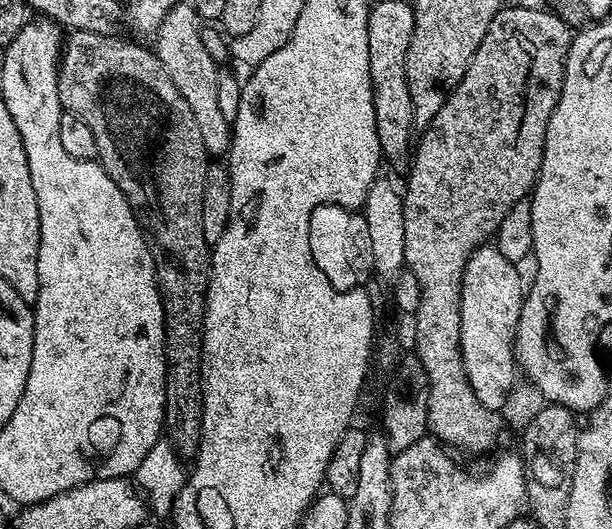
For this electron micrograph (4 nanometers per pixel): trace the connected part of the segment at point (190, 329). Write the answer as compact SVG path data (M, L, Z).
M77 32L63 41L60 54L60 77L58 78L58 98L60 107L65 112L74 114L90 126L94 134L94 143L98 145L96 160L110 174L114 186L122 190L126 202L131 206L132 213L136 215L136 221L140 224L140 230L144 233L144 239L148 242L148 248L152 251L152 261L156 267L156 288L160 292L160 301L164 311L164 361L166 362L166 398L164 399L164 432L167 439L171 440L173 448L180 453L181 457L195 457L200 449L200 431L202 430L202 410L204 409L204 379L200 376L202 366L202 346L204 345L204 311L206 310L206 298L208 297L208 274L212 267L210 255L210 237L202 234L202 226L206 222L206 214L202 210L202 190L206 182L206 170L210 163L210 157L206 146L202 146L202 134L198 134L198 126L194 123L194 114L190 114L190 106L178 94L178 86L166 74L162 62L156 57L151 47L139 48L128 40L119 40L119 35L105 34L102 32Z

